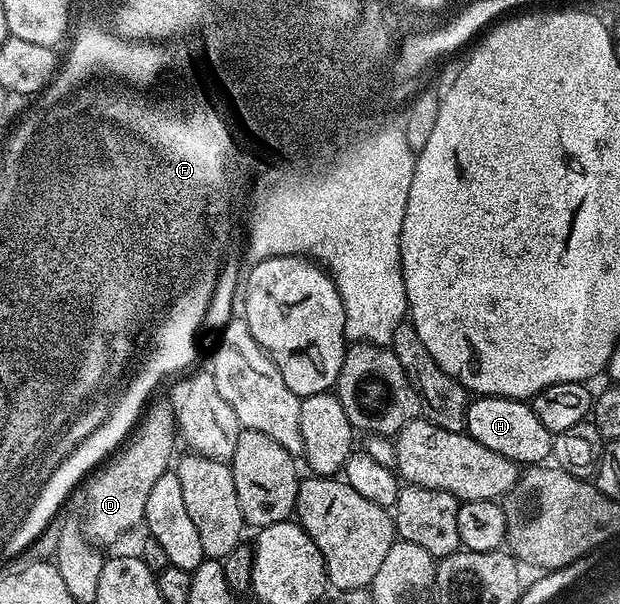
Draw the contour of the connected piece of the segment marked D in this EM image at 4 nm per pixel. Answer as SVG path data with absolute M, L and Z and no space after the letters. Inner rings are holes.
M151 402L146 407L144 414L137 422L137 426L130 431L126 441L85 480L86 519L84 518L84 534L91 543L99 548L109 548L118 537L139 526L145 520L148 489L152 489L152 485L156 485L159 477L164 477L164 473L171 470L172 460L175 458L176 419L171 409L169 411L164 404L156 402Z

